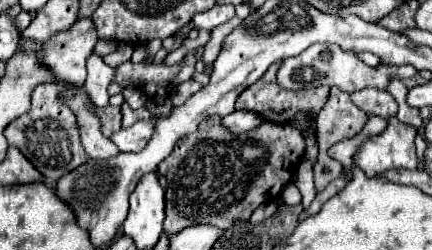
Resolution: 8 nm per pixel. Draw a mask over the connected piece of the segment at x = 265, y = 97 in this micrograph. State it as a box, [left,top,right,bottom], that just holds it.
[237,62,329,128]

